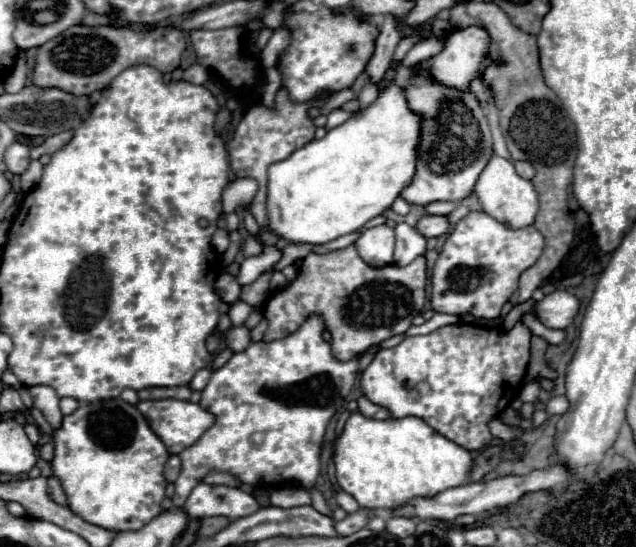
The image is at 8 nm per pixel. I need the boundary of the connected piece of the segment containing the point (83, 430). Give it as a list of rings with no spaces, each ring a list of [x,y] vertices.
[[[108,399],[108,401],[82,401],[78,409],[70,415],[64,415],[60,429],[54,431],[54,459],[52,473],[60,479],[66,495],[68,507],[80,515],[84,521],[98,525],[108,531],[136,531],[142,529],[148,521],[162,513],[164,501],[164,465],[170,453],[152,433],[144,415],[136,405],[126,403],[124,399]]]

